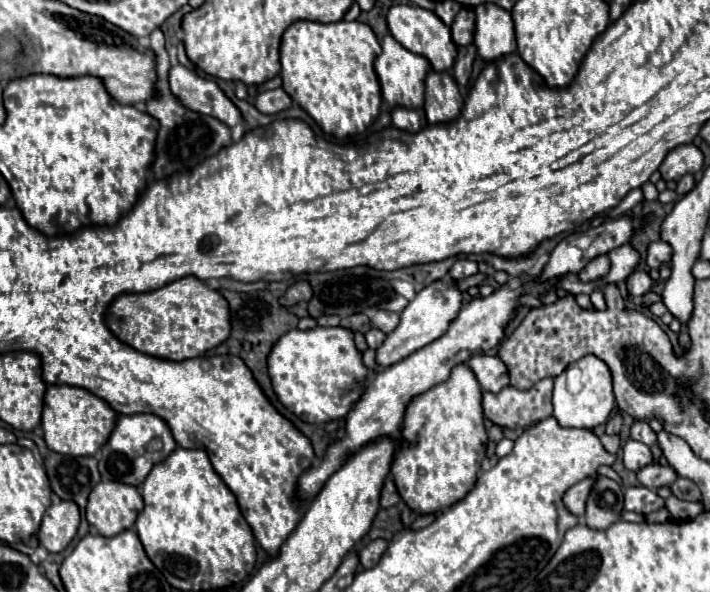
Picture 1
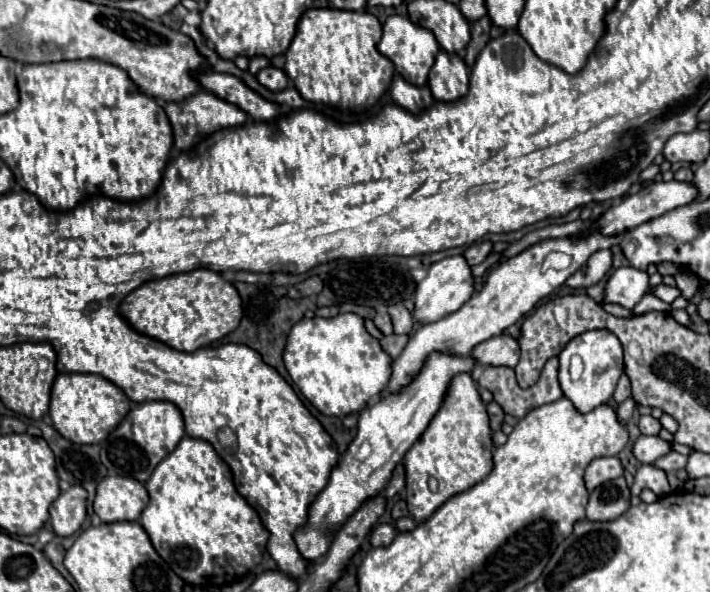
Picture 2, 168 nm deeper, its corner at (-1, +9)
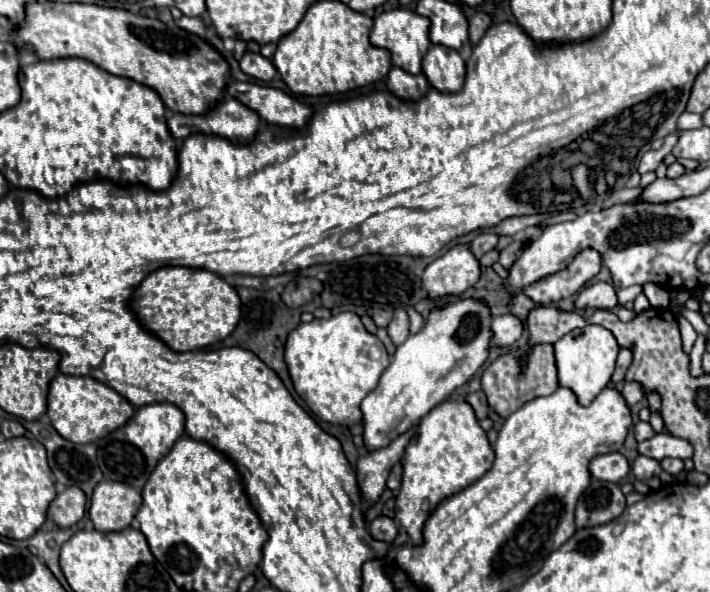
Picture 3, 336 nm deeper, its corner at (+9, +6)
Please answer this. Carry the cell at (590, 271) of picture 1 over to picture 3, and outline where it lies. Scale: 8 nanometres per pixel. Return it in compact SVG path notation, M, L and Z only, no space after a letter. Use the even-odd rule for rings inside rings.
M584 249L576 255L572 265L568 265L568 269L562 269L552 277L544 277L544 281L530 285L528 289L524 289L524 293L538 305L552 305L564 297L576 295L582 287L588 285L588 281L598 275L600 267L600 253L596 253L594 249Z

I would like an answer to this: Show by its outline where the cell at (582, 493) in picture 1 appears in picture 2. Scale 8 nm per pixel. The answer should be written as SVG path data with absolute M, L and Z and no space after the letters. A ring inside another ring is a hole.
M606 456L606 458L596 458L590 462L590 466L586 468L586 488L592 492L596 486L600 486L602 482L620 478L624 474L624 466L620 462L618 456Z

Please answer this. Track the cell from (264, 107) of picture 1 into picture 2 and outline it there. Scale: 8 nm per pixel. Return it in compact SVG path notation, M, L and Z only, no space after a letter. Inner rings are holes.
M274 66L262 68L262 70L256 74L256 78L258 78L258 82L260 82L262 86L266 86L268 90L274 90L274 92L276 92L276 90L284 90L284 88L290 84L286 72L280 70L280 68L274 68Z

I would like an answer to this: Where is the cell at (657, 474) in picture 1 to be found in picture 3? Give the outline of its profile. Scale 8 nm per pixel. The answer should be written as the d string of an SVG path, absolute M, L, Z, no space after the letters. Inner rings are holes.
M662 459L660 465L662 465L662 469L668 471L670 475L678 475L680 471L684 471L684 463L682 463L682 459Z

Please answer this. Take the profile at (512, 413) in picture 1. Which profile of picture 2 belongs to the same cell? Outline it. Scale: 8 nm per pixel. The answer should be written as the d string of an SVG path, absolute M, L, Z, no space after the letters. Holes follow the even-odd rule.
M550 358L538 378L538 382L530 388L520 388L518 382L516 382L516 376L514 376L514 370L508 368L508 366L486 366L478 384L482 388L488 388L492 394L494 394L494 400L502 406L502 410L510 416L516 416L516 418L522 418L526 416L530 410L542 406L542 404L548 404L548 402L554 402L562 396L562 390L560 390L560 384L558 384L558 358Z

